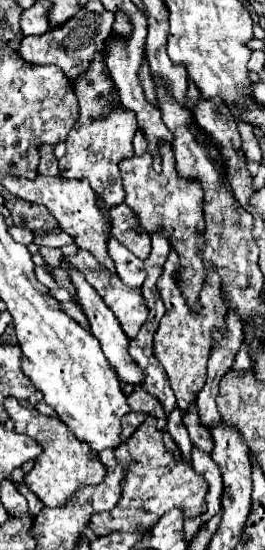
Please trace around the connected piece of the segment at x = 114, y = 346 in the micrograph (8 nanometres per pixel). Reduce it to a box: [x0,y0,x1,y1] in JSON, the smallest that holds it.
[71,269,143,385]

